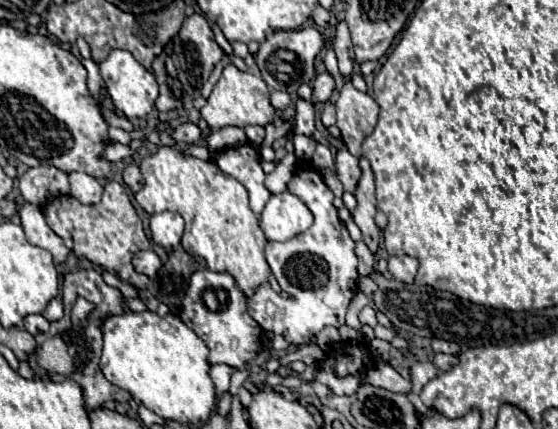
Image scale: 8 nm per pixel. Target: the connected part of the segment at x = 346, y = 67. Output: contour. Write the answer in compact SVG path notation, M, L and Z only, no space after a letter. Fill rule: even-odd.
M341 19L337 23L337 33L335 33L335 53L337 53L337 61L339 61L339 73L343 77L351 77L353 73L353 43L351 43L351 33L347 23Z

